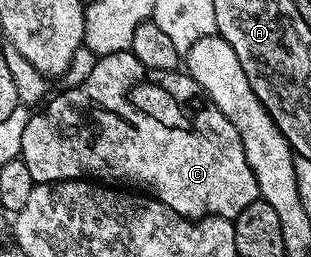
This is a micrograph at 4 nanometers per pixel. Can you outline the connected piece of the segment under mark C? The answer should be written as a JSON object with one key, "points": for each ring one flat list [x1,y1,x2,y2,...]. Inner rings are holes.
{"points":[[131,51,117,52,97,57,92,74,89,74,88,78,79,85,67,87,63,91,47,106,46,112,35,111,24,126,20,159,28,166,35,184,61,184,64,180,87,179,91,182,97,180,109,182,114,186,133,186,153,196,155,200,164,202,164,206,176,210,176,214,185,216,187,220,203,220,206,216,219,216,225,220,234,221,240,214,240,210,244,210,244,206,252,206,252,202,259,199,258,183,252,174,252,168,248,166,248,160,244,158,244,146,240,142,240,134,236,126,232,126,232,122,228,122,228,118,220,114,218,107,206,99,202,88,185,71,148,69,135,58]]}

